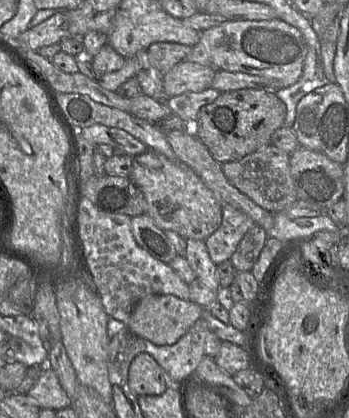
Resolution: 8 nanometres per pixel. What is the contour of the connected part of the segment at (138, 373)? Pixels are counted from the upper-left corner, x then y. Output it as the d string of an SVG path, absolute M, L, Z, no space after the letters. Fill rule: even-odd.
M138 353L129 366L128 385L138 397L161 395L170 382L156 360L148 353Z

